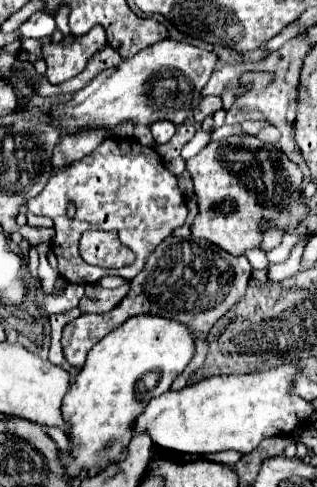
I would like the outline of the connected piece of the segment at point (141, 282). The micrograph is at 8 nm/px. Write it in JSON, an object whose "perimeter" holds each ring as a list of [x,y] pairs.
{"perimeter":[[[169,236],[155,248],[149,256],[145,274],[137,274],[131,280],[129,294],[107,314],[81,314],[63,328],[61,344],[67,362],[75,368],[81,368],[87,352],[111,330],[121,326],[127,318],[139,314],[153,314],[177,320],[185,324],[191,332],[209,332],[211,324],[243,296],[247,282],[251,278],[251,264],[245,256],[231,256],[223,248],[211,244],[203,238],[175,238]]]}

